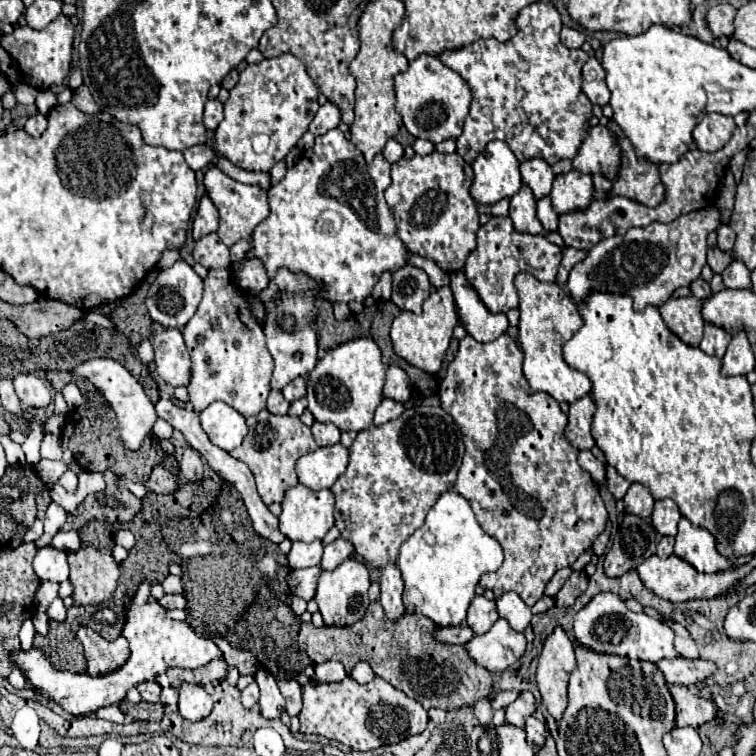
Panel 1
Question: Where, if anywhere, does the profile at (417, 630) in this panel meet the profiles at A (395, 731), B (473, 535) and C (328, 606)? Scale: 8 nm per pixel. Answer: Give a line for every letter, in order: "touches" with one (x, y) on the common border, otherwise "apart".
A: touches (402, 691)
B: touches (425, 616)
C: touches (352, 623)

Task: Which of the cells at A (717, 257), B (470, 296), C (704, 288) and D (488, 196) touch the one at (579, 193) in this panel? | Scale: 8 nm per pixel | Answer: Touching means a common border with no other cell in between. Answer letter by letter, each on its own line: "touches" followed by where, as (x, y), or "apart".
A: apart
B: apart
C: apart
D: apart

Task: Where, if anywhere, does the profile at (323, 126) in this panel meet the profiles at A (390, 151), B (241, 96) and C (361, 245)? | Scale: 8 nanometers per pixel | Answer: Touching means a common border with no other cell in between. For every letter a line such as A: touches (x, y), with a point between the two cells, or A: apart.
A: apart
B: touches (313, 117)
C: touches (327, 132)

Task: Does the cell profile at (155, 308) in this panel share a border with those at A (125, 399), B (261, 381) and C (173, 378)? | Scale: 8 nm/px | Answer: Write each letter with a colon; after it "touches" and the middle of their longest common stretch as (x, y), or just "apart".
A: apart
B: touches (197, 306)
C: touches (173, 327)

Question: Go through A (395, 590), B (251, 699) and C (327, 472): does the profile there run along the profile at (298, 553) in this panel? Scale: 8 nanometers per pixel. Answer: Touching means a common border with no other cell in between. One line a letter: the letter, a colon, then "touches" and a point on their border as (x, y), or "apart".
A: apart
B: apart
C: apart

